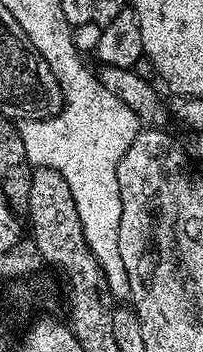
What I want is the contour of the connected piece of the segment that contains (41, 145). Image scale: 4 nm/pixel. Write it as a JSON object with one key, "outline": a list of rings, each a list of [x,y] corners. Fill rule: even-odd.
{"outline":[[[91,66],[82,69],[82,89],[63,91],[64,106],[56,115],[46,119],[29,119],[19,124],[22,145],[26,145],[26,157],[33,168],[49,167],[54,169],[70,185],[70,194],[74,197],[74,205],[78,209],[78,221],[82,221],[82,233],[86,237],[86,245],[90,245],[90,253],[98,261],[108,286],[108,293],[113,300],[131,300],[130,277],[126,277],[126,265],[122,265],[122,252],[118,250],[118,225],[122,221],[122,197],[118,193],[118,161],[126,157],[126,149],[134,141],[134,137],[142,130],[139,117],[110,89],[100,84],[99,78]]]}

